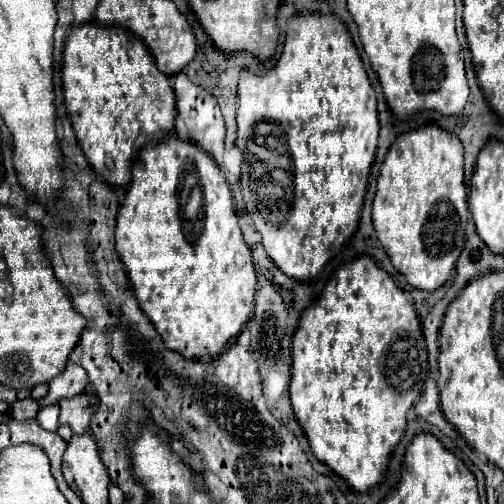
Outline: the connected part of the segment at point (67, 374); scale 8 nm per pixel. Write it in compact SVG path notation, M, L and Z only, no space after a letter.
M67 363L67 367L63 369L63 373L59 373L55 379L49 381L49 391L47 395L41 399L43 405L53 405L63 397L77 397L81 393L85 393L87 387L87 371L81 365L75 363Z

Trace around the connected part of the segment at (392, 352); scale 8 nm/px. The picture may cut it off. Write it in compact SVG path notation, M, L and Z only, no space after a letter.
M361 257L335 271L323 295L303 313L293 339L291 403L313 455L357 493L379 485L389 467L391 453L403 437L407 411L423 391L427 371L427 349L419 331L417 311L387 271L371 257Z

